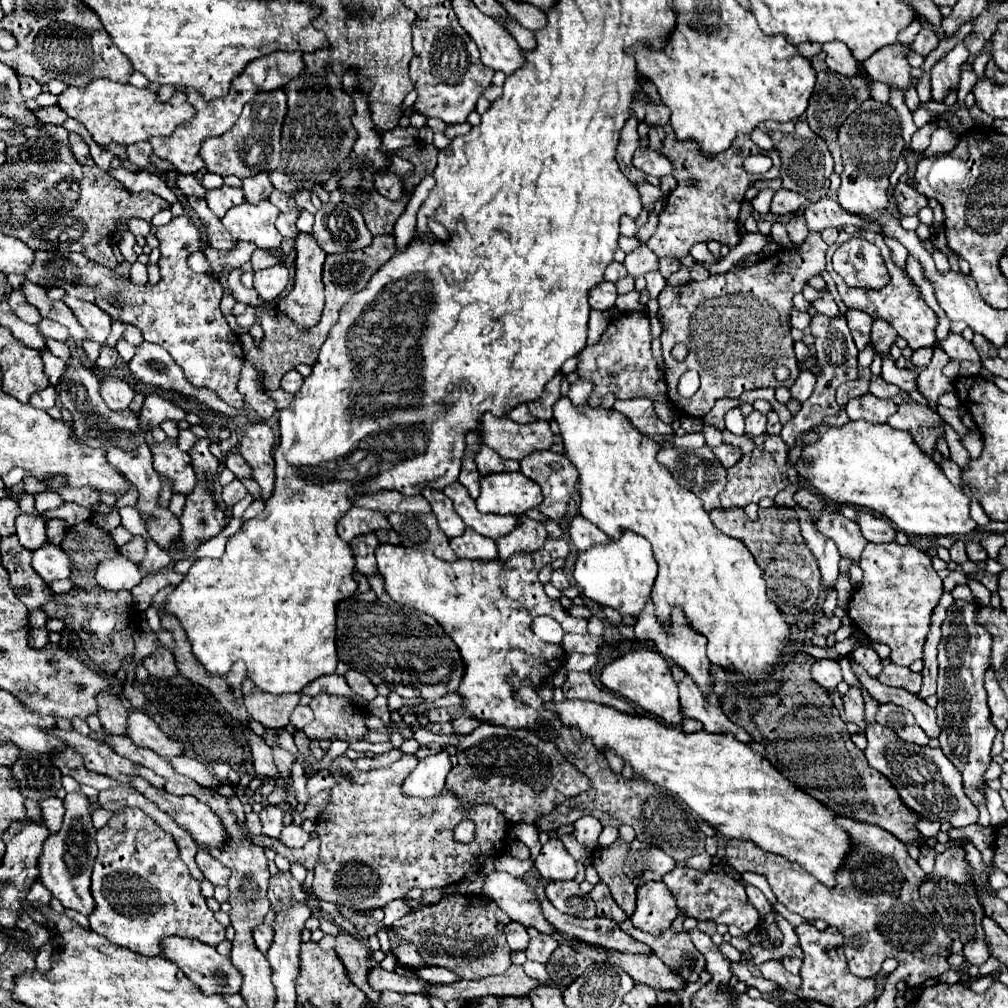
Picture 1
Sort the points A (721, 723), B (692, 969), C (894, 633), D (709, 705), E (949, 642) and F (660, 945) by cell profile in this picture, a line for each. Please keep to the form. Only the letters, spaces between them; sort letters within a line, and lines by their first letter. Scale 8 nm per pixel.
A D
B F
C
E

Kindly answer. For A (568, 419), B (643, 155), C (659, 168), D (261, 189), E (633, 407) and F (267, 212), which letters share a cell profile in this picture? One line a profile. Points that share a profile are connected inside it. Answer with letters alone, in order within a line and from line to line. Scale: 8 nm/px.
A
B C
D
E
F

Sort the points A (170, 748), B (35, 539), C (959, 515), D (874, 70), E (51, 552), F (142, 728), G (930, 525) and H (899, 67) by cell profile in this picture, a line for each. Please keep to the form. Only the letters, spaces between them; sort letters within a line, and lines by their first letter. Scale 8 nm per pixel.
A F
B
C G
D H
E

